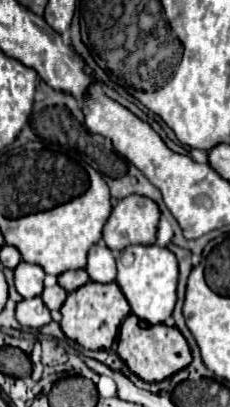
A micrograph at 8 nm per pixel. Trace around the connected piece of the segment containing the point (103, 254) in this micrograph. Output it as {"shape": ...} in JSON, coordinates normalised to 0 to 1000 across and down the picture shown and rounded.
{"shape":[[[448,592],[413,597],[387,612],[370,666],[387,671],[396,690],[422,690],[422,695],[483,695],[483,690],[500,690],[500,681],[509,681],[500,631],[491,631],[491,617],[465,612],[465,602],[448,602]]]}

